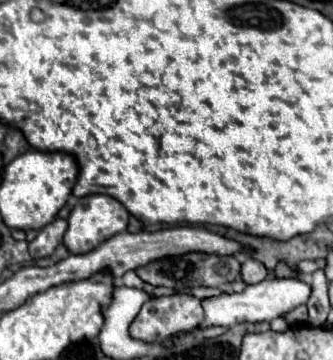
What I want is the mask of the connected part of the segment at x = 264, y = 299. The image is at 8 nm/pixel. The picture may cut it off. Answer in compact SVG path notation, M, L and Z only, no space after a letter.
M268 277L262 283L248 285L242 293L218 293L212 297L202 299L204 319L198 325L198 331L214 325L232 327L236 323L258 323L258 321L272 321L276 317L282 317L284 313L292 311L296 305L306 303L310 297L310 285L300 279L276 279Z

